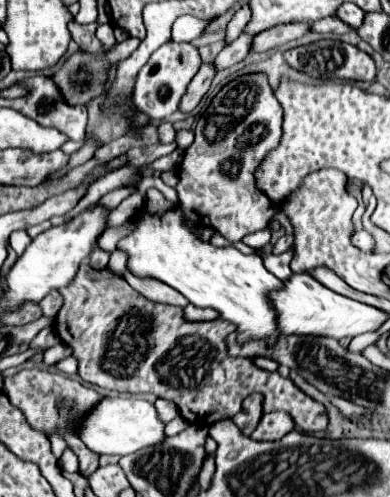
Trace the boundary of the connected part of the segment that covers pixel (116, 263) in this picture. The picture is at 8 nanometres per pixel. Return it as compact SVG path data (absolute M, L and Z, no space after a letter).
M115 248L115 250L111 252L111 258L109 258L109 268L113 268L117 274L123 276L125 264L127 264L127 254L123 252L123 250Z

